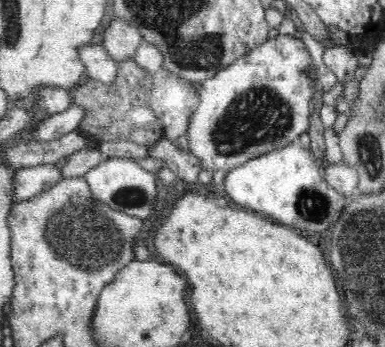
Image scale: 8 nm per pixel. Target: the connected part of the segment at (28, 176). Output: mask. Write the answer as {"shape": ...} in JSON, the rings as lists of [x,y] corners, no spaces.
{"shape":[[[64,160],[25,167],[18,176],[16,196],[21,201],[29,200],[60,183],[64,178]]]}

